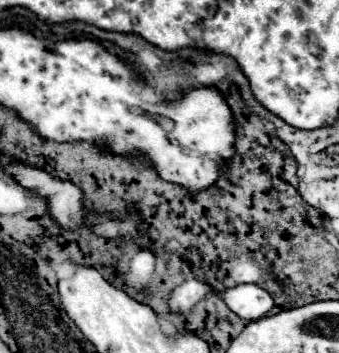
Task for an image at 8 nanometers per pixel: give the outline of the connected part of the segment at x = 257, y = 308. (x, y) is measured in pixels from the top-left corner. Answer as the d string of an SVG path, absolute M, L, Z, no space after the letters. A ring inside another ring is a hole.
M239 284L225 294L227 306L245 320L257 320L273 308L273 298L267 290L255 284Z

